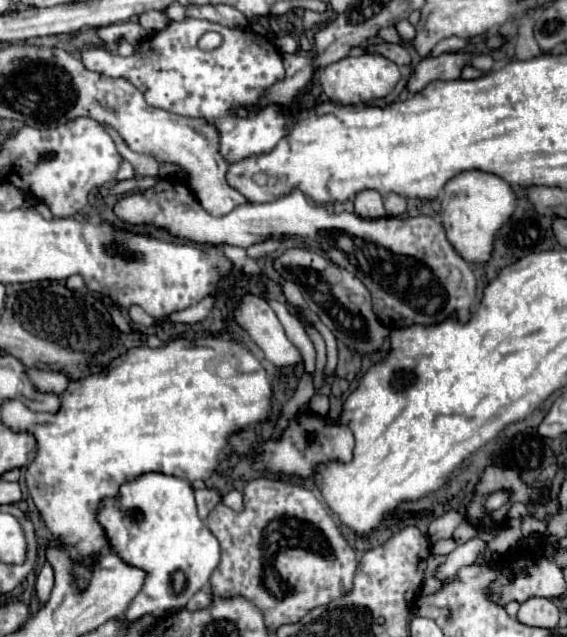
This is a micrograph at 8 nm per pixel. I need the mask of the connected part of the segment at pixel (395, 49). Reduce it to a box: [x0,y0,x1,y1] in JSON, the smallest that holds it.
[377,42,411,66]

